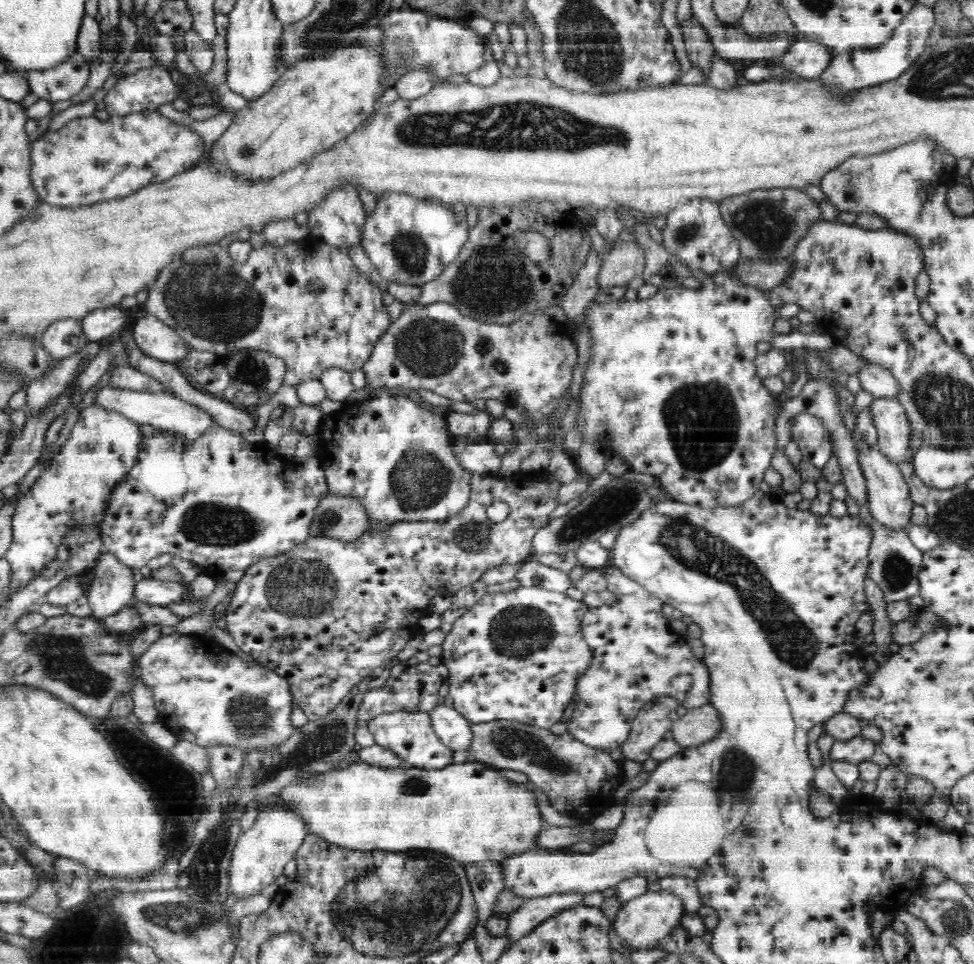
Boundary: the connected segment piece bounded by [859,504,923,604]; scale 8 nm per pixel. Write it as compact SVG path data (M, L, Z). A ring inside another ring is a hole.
M868 504L860 506L859 515L866 524L869 524L873 533L873 540L869 548L869 577L882 589L886 603L908 599L919 594L918 574L922 569L923 552L912 544L907 532L890 530L890 527L884 527L874 520Z

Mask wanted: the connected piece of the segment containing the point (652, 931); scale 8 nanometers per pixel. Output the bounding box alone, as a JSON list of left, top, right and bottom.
[612,891,685,948]

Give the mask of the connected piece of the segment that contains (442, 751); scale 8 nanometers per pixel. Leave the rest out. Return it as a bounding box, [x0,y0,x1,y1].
[367,709,454,769]

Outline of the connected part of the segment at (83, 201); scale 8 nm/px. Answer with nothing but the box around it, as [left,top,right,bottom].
[30,111,204,207]

